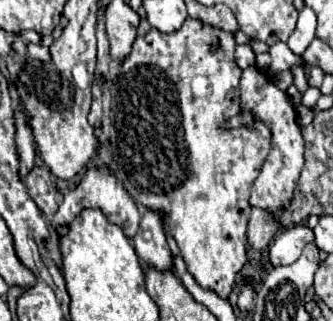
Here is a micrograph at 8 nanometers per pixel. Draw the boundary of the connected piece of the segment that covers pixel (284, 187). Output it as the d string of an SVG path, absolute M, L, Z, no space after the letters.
M250 66L242 72L240 90L242 90L244 110L250 112L252 116L258 116L262 122L266 122L272 132L270 154L260 170L260 176L254 182L250 206L258 206L268 212L276 212L278 208L286 208L292 202L294 186L304 168L304 140L302 140L300 128L296 124L296 110L294 110L294 106L290 106L286 92L282 92L274 84L274 80L268 78L264 72L260 72L256 66Z

